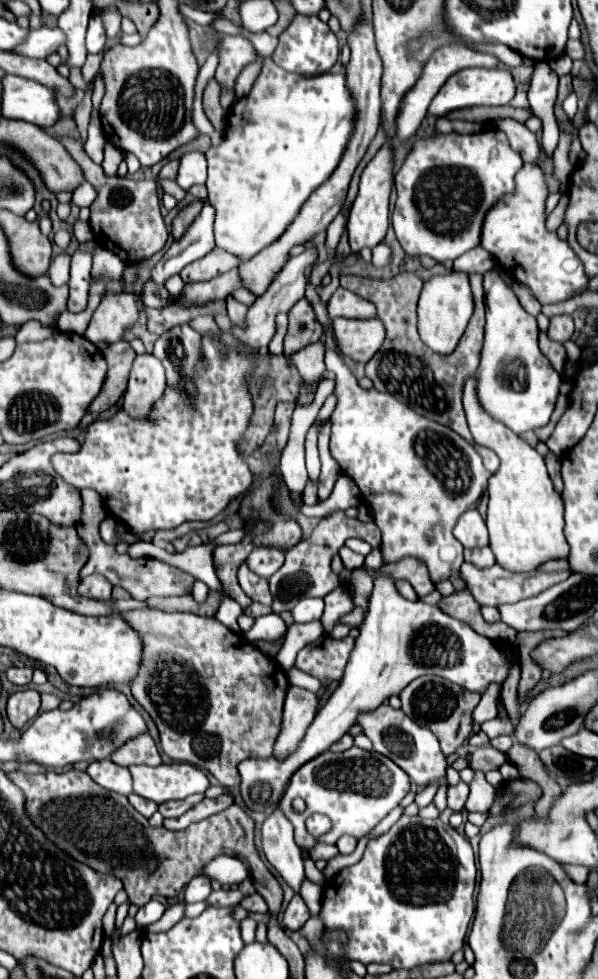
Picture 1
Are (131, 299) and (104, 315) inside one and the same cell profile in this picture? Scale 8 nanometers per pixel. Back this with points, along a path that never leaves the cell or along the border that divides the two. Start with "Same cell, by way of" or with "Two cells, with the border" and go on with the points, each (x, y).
Same cell, by way of (122, 316), (110, 312)

